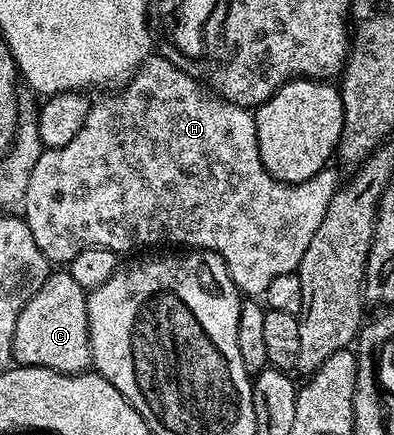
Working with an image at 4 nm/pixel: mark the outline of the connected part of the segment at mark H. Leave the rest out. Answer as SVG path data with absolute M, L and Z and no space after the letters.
M159 52L149 56L120 88L117 94L112 94L101 102L93 101L88 108L86 124L82 124L78 136L74 136L74 140L70 140L70 144L62 148L45 149L38 156L38 164L34 164L34 172L30 172L30 184L26 184L26 192L22 199L22 217L34 236L34 244L42 248L49 263L72 262L74 256L78 256L78 252L86 252L86 248L91 246L123 252L136 250L139 246L156 246L159 242L173 242L176 248L212 250L218 256L222 256L234 284L244 296L262 296L277 276L297 273L302 264L302 256L306 256L306 248L310 248L310 239L314 232L318 232L318 224L322 224L322 216L326 216L326 208L330 208L330 200L336 195L338 181L336 182L336 174L332 168L319 170L314 177L305 182L280 182L274 176L270 176L270 172L266 172L262 164L262 156L258 150L255 113L211 93L204 94L203 88L186 71L179 70L170 59L163 58Z

